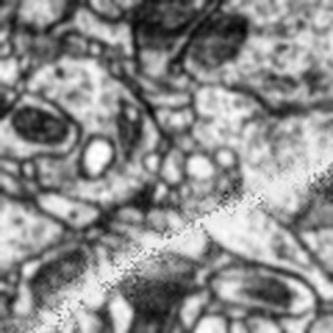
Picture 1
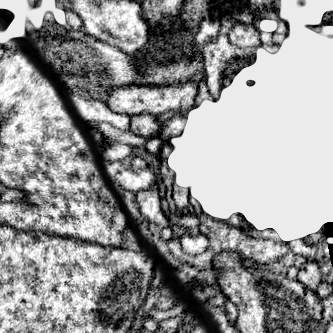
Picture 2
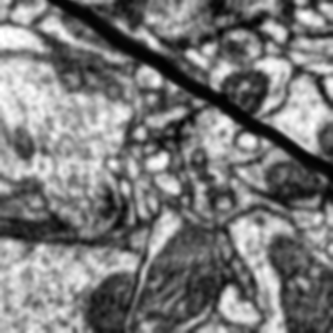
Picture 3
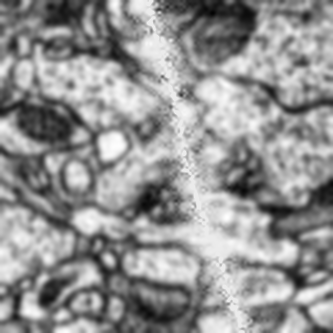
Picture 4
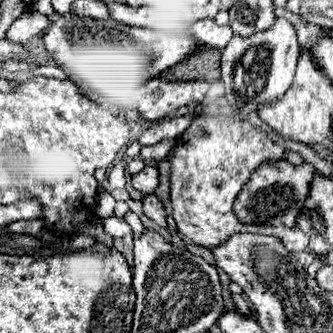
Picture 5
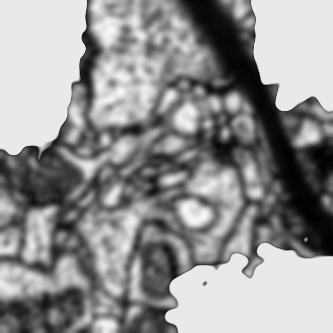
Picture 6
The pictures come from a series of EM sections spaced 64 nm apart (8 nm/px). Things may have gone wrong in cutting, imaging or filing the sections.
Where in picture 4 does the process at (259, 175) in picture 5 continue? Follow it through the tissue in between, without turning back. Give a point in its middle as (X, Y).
(32, 125)

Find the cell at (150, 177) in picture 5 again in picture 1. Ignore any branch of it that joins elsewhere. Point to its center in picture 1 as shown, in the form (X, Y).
(198, 166)

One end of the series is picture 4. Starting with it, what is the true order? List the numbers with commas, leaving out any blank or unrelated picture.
4, 1, 6, 2, 3, 5

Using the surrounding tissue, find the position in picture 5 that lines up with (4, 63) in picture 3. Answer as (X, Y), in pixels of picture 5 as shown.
(2, 75)

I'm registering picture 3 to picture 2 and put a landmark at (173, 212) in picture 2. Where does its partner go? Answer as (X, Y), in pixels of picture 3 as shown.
(191, 180)

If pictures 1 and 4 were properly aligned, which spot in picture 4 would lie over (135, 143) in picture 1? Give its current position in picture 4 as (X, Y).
(152, 144)

